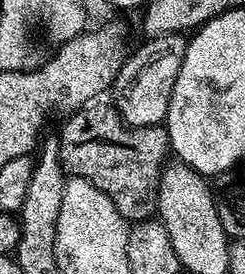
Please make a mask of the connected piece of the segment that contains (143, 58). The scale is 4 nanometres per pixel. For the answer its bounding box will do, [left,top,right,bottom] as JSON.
[111,33,186,126]

